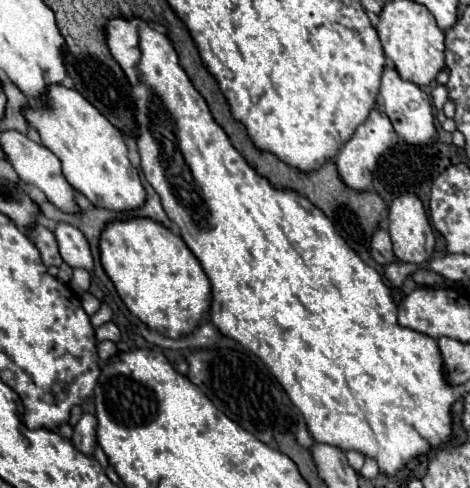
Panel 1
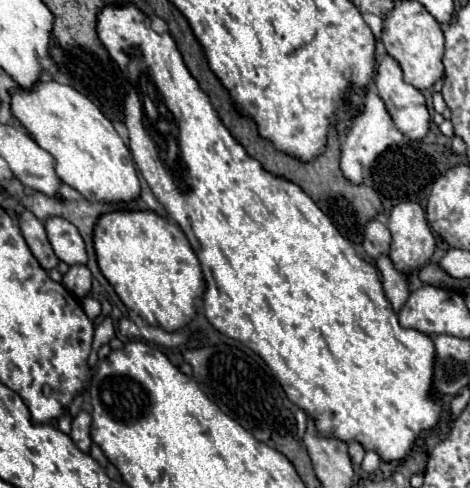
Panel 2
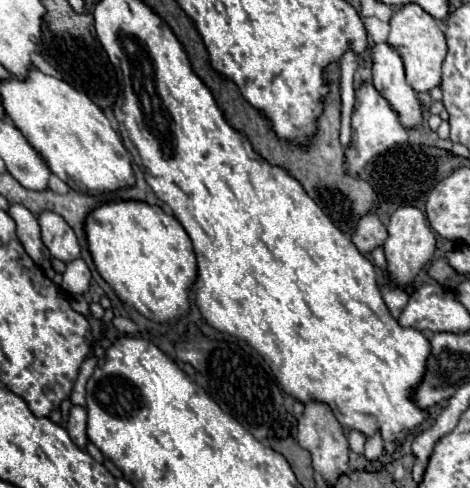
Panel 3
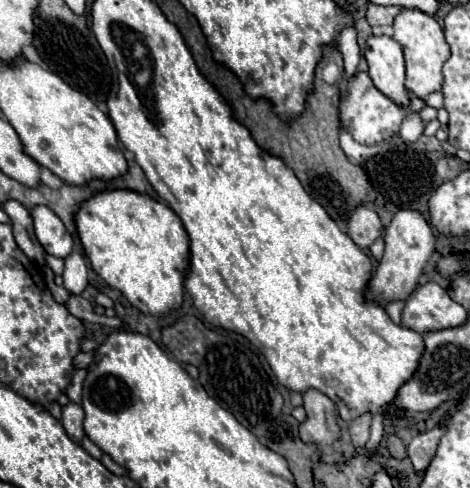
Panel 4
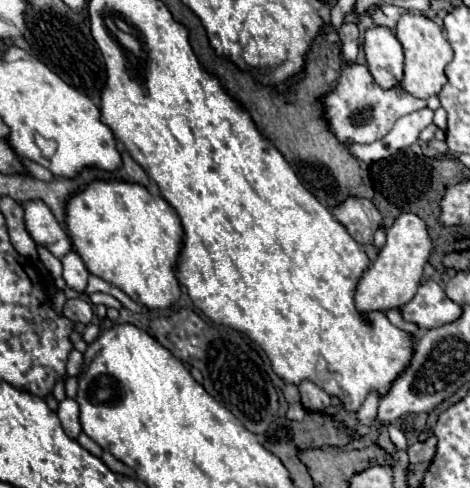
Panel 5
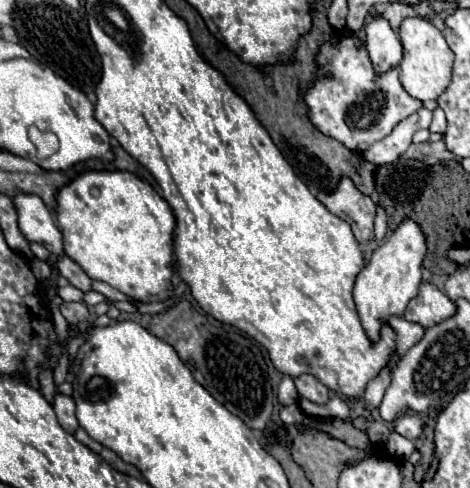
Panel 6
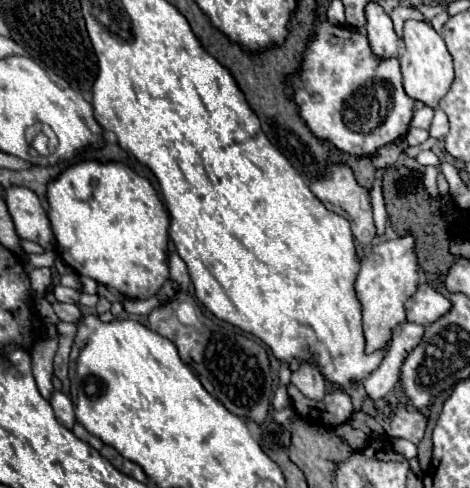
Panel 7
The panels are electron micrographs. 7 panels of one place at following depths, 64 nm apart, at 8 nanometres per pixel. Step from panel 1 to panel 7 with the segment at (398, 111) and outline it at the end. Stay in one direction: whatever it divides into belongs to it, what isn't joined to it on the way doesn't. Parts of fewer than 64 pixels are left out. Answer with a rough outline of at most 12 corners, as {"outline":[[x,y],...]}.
{"outline":[[376,2],[366,8],[368,42],[378,60],[398,58],[398,36]]}

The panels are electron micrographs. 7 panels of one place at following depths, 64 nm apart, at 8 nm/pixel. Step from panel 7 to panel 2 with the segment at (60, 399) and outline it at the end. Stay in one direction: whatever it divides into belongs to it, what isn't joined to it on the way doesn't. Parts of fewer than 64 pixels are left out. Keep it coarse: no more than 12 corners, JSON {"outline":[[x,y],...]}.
{"outline":[[80,412],[72,420],[72,442],[90,452],[92,416]]}

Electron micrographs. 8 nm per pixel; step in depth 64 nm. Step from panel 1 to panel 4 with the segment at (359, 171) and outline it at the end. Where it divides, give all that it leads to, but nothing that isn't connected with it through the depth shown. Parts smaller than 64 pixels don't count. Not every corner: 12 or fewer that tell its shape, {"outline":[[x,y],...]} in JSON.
{"outline":[[366,72],[354,74],[340,96],[340,120],[360,144],[398,134],[410,108],[392,104]]}

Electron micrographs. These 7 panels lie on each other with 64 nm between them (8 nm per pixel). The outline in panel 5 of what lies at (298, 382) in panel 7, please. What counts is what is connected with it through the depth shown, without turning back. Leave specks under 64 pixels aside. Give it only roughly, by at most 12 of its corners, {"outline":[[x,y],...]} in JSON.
{"outline":[[302,382],[302,404],[310,412],[322,412],[332,404],[322,388]]}

